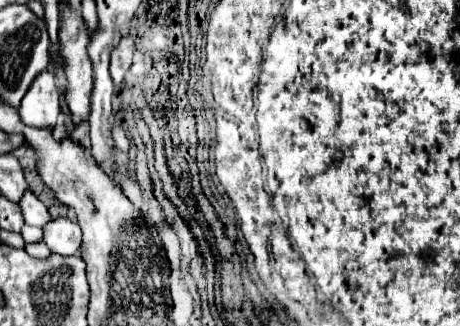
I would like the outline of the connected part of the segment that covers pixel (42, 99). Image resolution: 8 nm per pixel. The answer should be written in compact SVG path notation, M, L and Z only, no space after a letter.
M42 71L20 103L20 117L26 125L54 127L60 111L60 93L50 71Z

